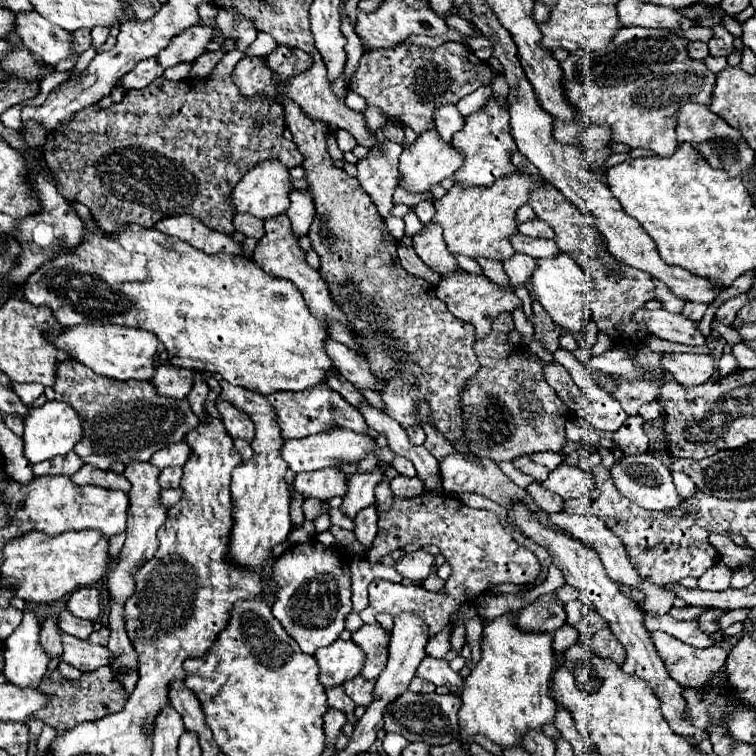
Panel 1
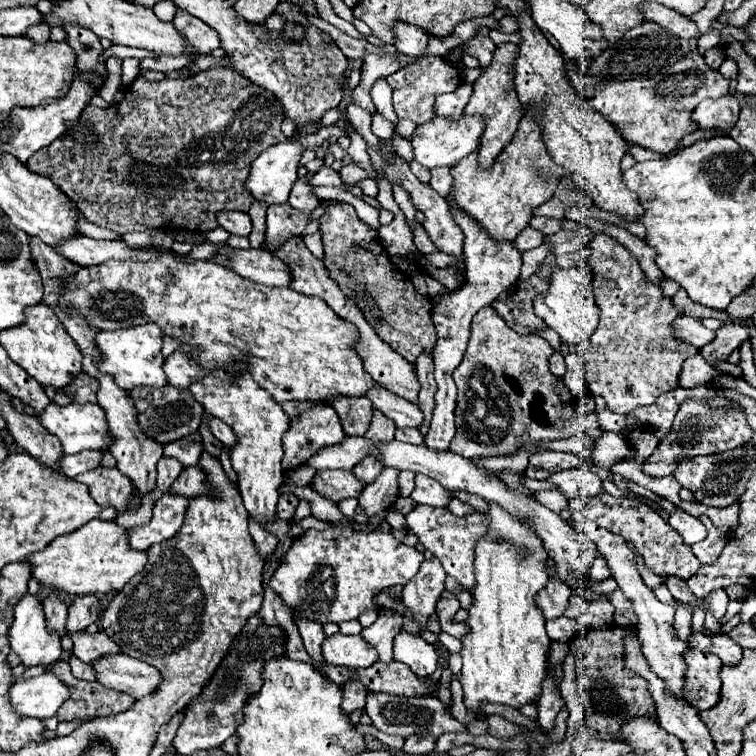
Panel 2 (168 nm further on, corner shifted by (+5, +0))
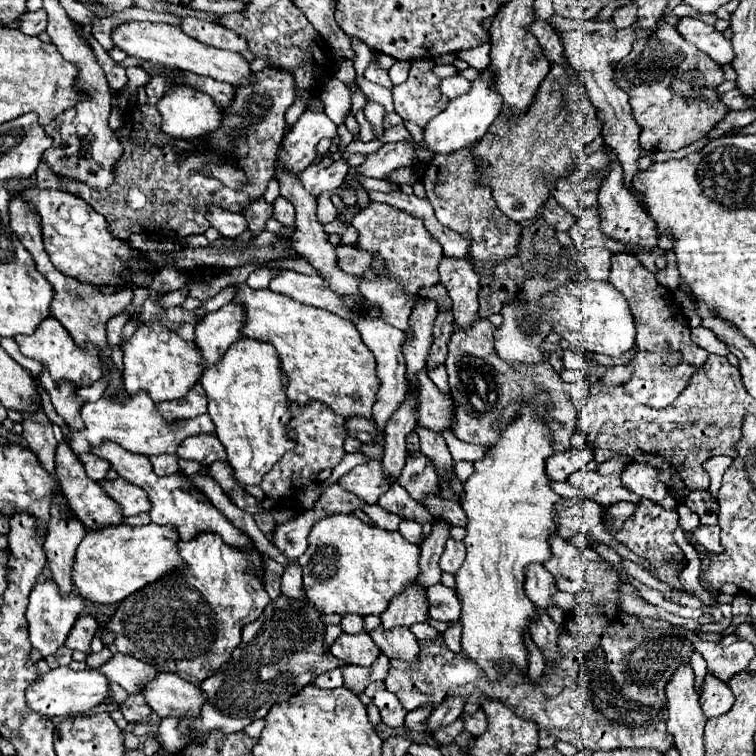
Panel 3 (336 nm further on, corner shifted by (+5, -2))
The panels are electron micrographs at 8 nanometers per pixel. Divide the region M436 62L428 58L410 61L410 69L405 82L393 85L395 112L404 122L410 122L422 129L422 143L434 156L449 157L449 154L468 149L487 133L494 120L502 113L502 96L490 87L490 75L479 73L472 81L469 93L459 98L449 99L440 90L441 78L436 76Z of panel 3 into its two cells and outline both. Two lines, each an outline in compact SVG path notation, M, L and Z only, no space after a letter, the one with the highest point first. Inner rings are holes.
M416 58L410 61L407 80L392 86L395 112L404 122L421 129L441 114L450 102L449 97L440 90L441 78L436 76L435 66L434 60Z
M479 73L478 78L472 81L469 93L450 99L447 108L422 128L422 143L426 146L426 151L436 157L449 157L449 154L468 149L487 133L488 128L502 113L502 96L491 89L490 83L490 75Z

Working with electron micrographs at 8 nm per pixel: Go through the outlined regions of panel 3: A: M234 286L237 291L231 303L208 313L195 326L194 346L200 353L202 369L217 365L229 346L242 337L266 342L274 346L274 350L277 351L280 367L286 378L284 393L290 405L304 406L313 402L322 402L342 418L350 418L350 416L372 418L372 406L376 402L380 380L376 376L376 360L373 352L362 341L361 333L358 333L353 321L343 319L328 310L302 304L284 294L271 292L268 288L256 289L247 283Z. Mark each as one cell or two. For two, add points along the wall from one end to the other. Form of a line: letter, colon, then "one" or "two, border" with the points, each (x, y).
A: two, border (231, 303), (238, 305), (245, 314), (244, 321), (239, 330), (241, 337)

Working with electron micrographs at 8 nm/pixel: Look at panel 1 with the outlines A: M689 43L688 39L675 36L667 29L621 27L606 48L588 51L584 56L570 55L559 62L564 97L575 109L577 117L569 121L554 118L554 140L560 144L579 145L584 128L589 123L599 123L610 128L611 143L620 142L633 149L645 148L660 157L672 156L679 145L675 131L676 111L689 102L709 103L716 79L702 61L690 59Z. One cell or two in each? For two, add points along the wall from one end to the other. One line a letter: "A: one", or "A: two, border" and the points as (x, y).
A: one

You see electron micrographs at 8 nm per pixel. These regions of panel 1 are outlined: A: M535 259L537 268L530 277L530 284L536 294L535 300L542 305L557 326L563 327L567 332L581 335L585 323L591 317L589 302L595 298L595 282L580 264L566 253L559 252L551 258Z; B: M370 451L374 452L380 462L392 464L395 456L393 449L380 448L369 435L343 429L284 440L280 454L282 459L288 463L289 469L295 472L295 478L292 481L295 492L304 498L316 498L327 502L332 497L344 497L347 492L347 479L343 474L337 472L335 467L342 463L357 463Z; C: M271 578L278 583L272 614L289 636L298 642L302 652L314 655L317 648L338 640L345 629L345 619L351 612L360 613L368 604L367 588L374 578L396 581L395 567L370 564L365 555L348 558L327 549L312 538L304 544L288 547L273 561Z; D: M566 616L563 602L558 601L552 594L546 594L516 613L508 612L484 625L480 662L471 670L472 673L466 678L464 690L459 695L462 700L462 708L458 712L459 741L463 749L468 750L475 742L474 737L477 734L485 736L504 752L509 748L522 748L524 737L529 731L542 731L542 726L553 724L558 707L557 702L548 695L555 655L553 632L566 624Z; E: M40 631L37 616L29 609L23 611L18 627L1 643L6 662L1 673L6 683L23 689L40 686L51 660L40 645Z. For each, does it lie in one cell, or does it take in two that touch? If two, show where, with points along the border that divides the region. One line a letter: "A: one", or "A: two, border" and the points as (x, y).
A: one
B: two, border (334, 467), (321, 467), (311, 471), (299, 471), (295, 474)
C: two, border (348, 558), (350, 599), (353, 610)
D: two, border (511, 613), (510, 616), (513, 624), (526, 632), (552, 633)
E: one

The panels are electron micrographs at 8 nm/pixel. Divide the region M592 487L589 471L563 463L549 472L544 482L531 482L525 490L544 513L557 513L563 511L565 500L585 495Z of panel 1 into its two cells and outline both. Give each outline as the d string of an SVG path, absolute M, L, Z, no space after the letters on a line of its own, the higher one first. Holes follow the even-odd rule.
M560 464L549 472L546 480L541 483L544 489L558 494L563 500L578 498L585 495L593 487L589 471L580 470L577 466Z
M531 482L526 492L529 492L529 496L532 497L534 503L537 503L538 508L544 511L544 513L557 513L563 511L563 503L565 500L554 492L544 489L541 483Z

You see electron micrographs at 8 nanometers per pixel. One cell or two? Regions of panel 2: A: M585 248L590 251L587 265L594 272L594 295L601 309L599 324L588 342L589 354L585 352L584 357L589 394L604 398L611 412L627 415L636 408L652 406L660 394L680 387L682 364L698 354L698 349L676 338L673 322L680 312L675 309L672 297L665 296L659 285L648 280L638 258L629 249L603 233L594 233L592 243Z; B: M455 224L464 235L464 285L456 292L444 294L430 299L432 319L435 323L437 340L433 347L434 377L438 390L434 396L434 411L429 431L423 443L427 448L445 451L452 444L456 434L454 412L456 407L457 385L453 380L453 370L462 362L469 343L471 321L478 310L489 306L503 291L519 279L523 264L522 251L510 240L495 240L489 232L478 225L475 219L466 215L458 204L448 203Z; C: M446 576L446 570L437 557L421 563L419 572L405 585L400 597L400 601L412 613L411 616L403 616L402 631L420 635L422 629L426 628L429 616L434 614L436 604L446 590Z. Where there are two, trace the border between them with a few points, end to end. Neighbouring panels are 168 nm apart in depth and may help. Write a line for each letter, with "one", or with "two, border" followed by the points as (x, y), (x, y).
A: one
B: one
C: one

